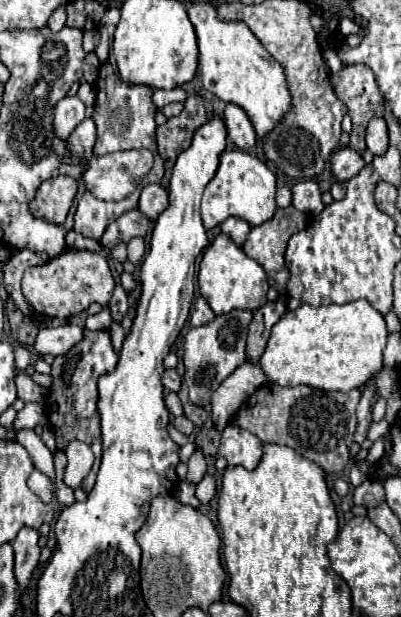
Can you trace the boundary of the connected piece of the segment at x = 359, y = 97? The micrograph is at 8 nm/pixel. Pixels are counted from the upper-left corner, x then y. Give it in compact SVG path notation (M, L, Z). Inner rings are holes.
M364 64L344 66L340 72L330 76L336 96L346 104L348 116L352 118L350 148L366 152L364 132L372 116L384 116L384 98L376 86L374 72Z

